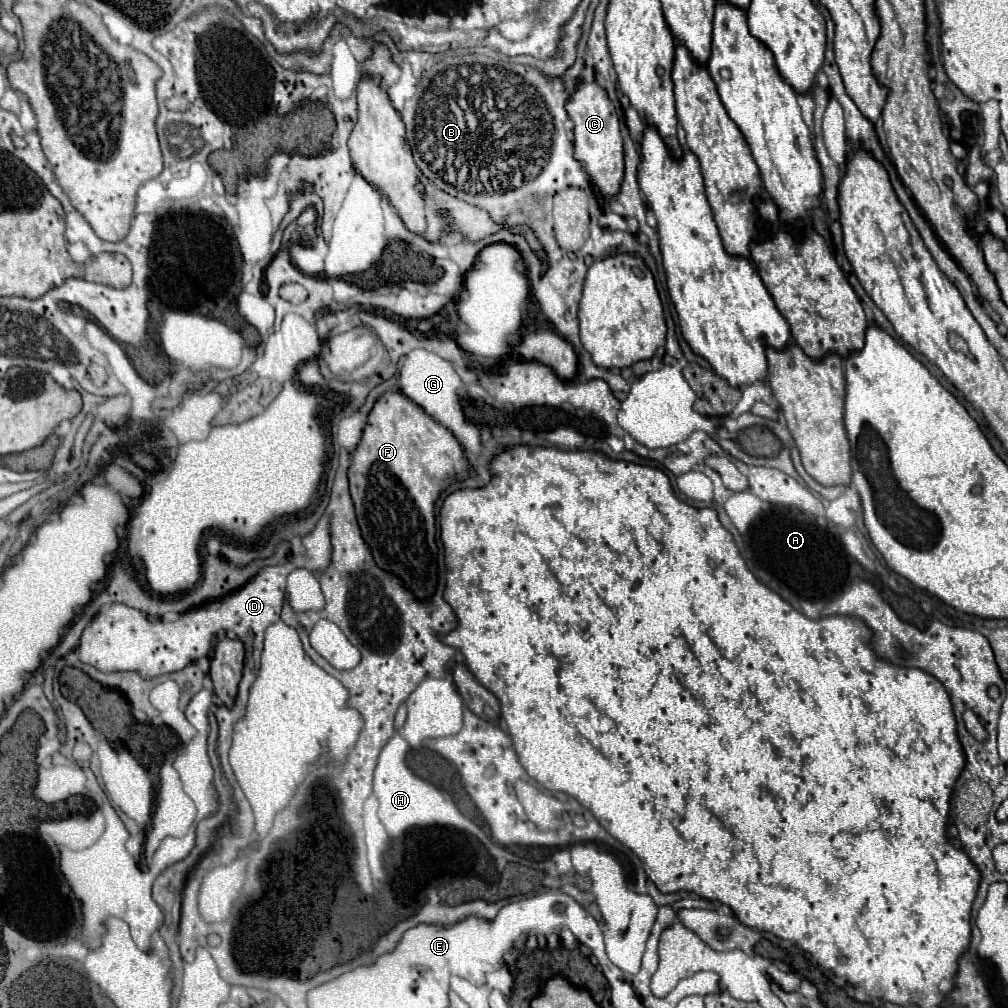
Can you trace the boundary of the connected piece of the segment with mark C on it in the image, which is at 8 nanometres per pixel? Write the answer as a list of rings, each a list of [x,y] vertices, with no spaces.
[[[578,81],[576,91],[566,101],[566,111],[574,121],[574,145],[576,159],[584,163],[584,169],[596,187],[596,191],[604,195],[616,195],[620,189],[622,173],[624,173],[624,149],[618,127],[618,115],[608,99],[606,91],[598,81]]]

